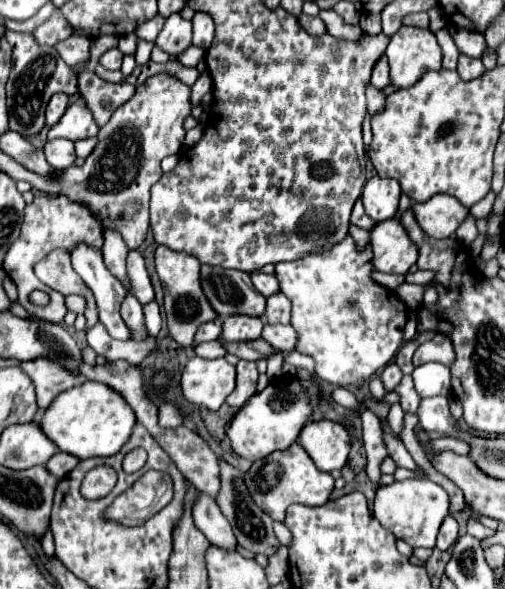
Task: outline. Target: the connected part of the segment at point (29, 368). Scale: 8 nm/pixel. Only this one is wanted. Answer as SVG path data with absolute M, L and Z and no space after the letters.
M37 357L33 361L25 361L25 363L21 363L21 369L35 383L37 405L41 411L45 411L49 407L49 403L65 389L77 387L87 381L85 375L71 373L71 369L63 369L63 365L47 359L47 357Z

